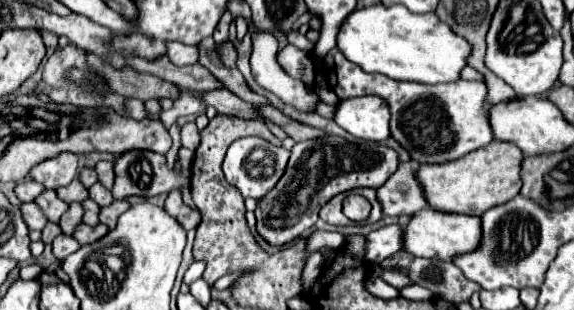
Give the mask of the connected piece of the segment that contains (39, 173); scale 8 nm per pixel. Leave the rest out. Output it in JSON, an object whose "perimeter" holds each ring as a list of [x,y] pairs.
{"perimeter":[[[65,154],[65,156],[57,156],[57,160],[45,160],[45,164],[37,164],[37,168],[33,168],[33,172],[29,172],[29,176],[43,184],[49,190],[61,188],[71,184],[77,178],[77,156],[73,154]]]}

